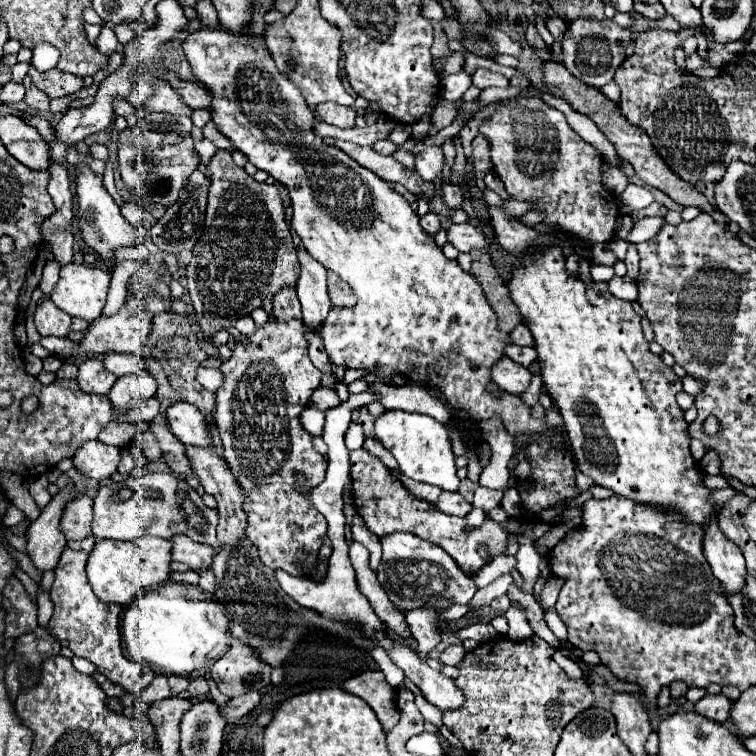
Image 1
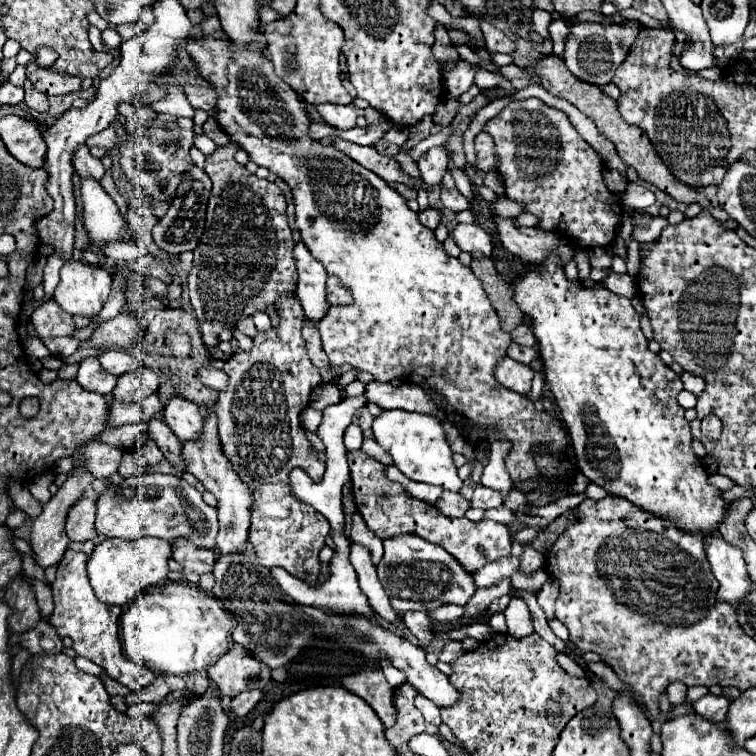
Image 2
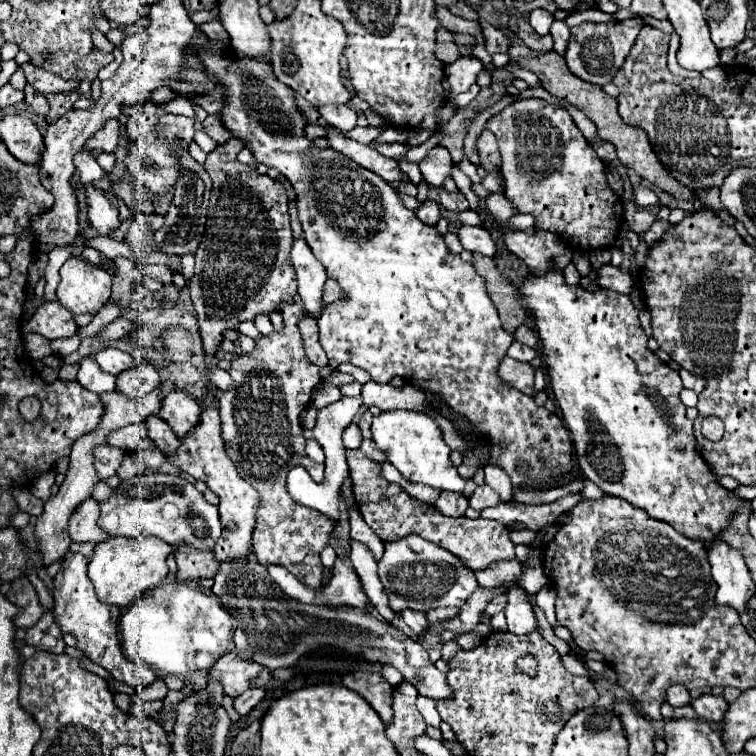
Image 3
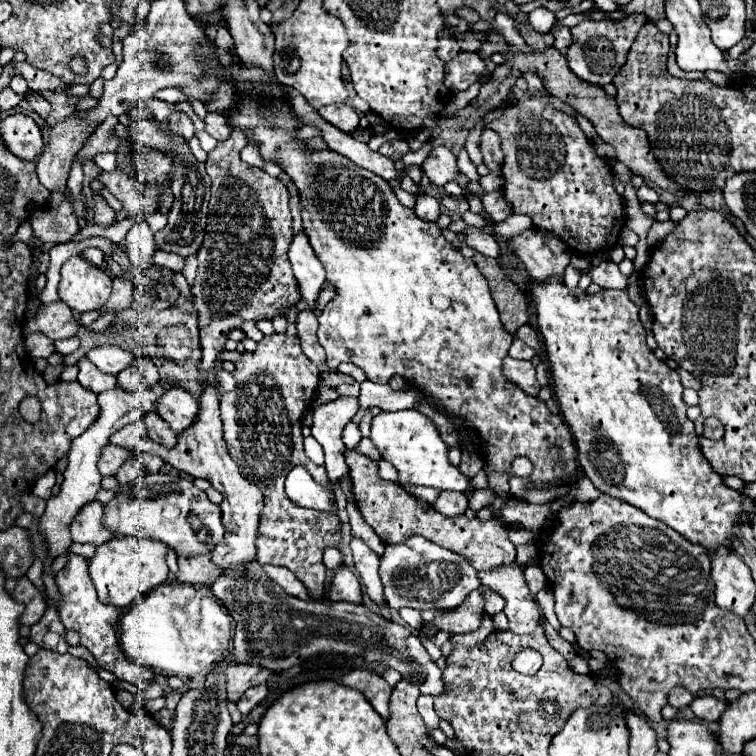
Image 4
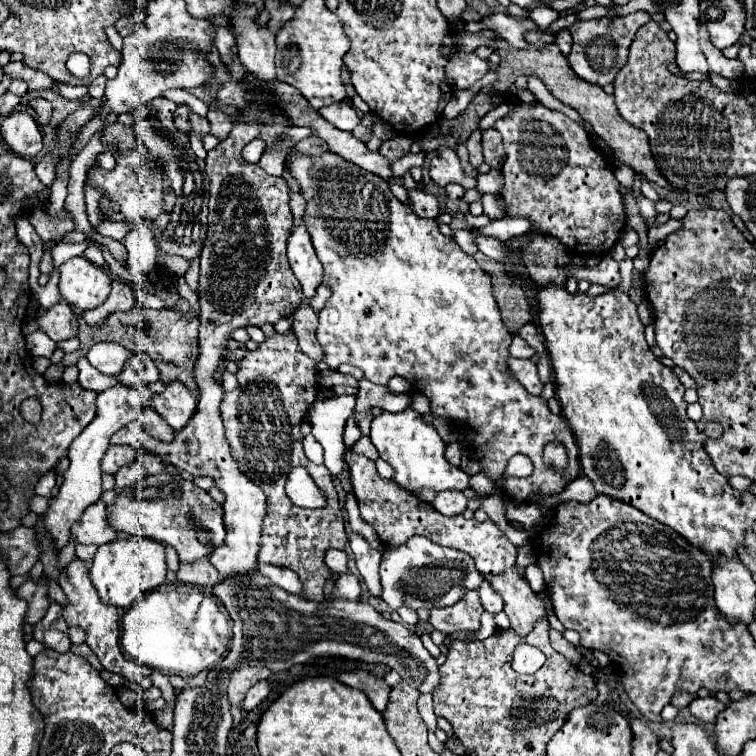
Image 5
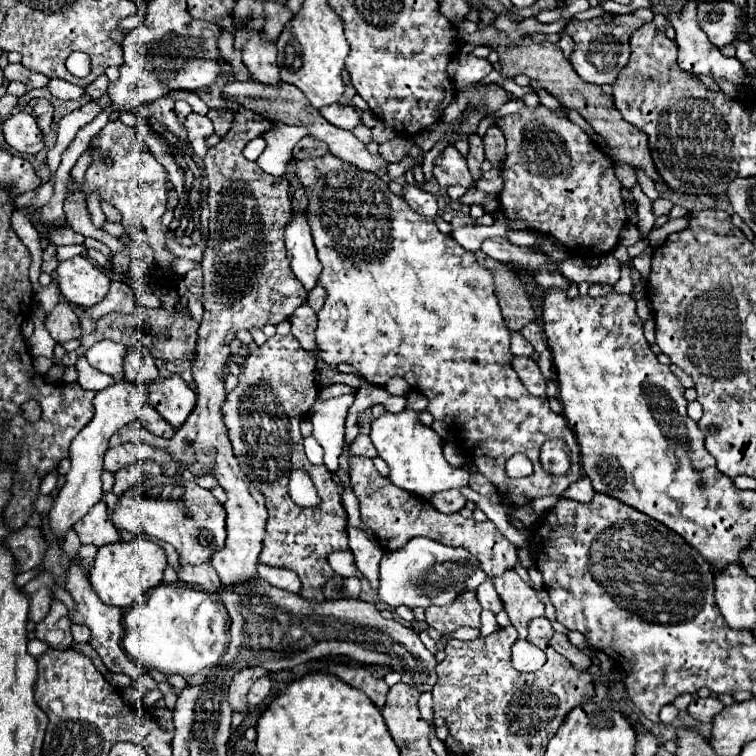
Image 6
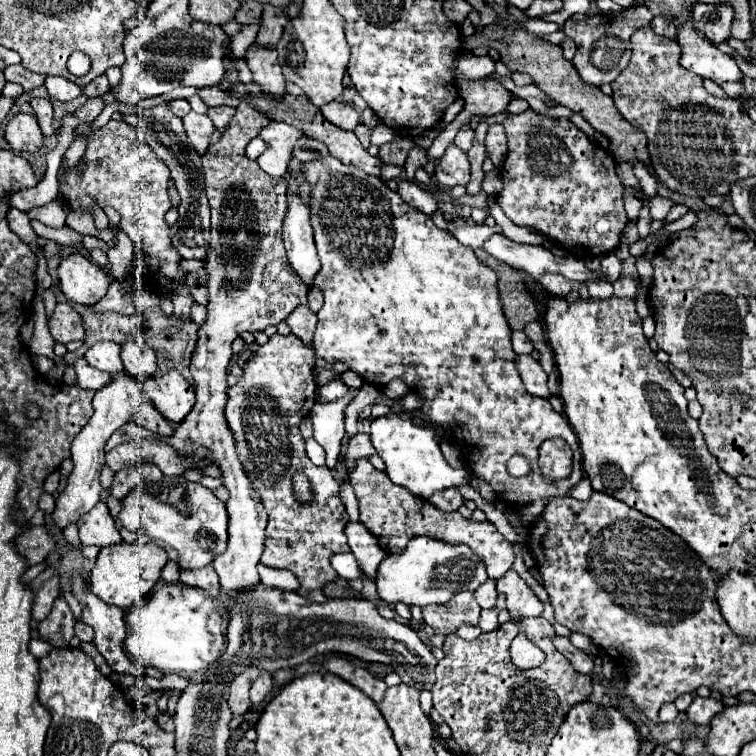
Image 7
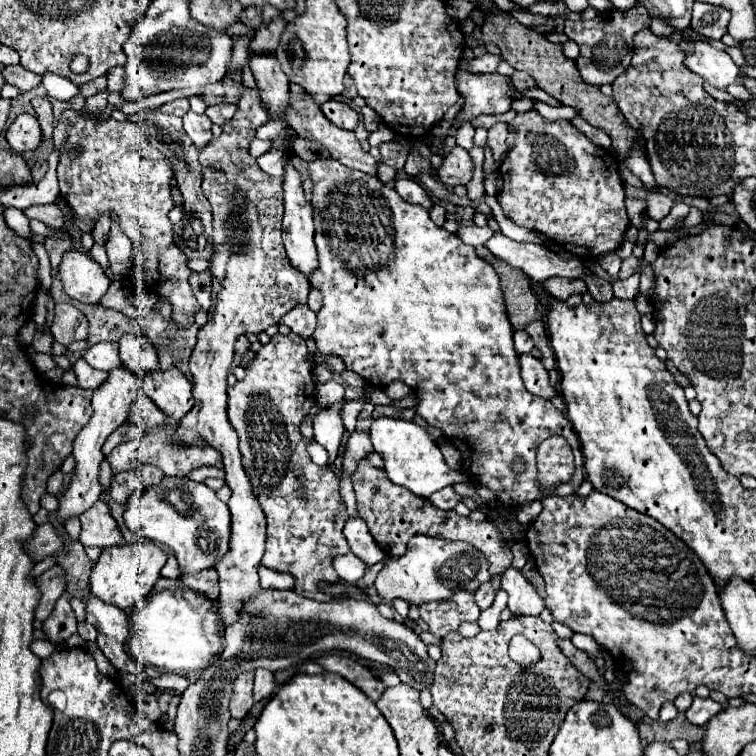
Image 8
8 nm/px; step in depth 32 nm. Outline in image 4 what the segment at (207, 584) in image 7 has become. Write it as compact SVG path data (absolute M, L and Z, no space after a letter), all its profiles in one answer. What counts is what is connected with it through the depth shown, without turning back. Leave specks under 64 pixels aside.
M198 556L192 560L178 560L180 570L176 578L184 584L214 584L220 572L216 572L216 564L212 564L210 556Z

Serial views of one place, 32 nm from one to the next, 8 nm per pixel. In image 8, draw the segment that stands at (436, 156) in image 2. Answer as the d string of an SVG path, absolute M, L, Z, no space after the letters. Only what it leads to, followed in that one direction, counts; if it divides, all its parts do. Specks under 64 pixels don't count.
M454 146L452 152L444 158L440 170L438 170L438 178L446 184L446 186L456 186L456 184L468 184L474 172L474 162L470 158L470 154L460 148Z

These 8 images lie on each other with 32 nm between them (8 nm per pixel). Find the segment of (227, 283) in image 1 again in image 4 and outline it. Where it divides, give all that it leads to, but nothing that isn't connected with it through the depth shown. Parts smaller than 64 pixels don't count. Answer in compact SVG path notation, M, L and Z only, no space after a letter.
M232 128L232 134L228 140L224 142L218 142L218 146L208 154L208 160L206 160L206 172L208 176L212 178L212 198L210 198L210 214L208 214L208 226L206 226L206 238L204 238L204 244L200 246L200 252L198 252L198 276L196 276L196 284L192 288L192 294L194 294L194 306L198 310L198 320L200 320L200 346L202 346L202 360L200 360L200 366L198 370L200 372L214 372L216 366L218 366L218 356L224 352L224 342L230 334L230 330L234 328L240 328L244 322L260 322L260 320L274 320L276 316L284 316L286 310L294 304L298 304L298 282L292 274L292 266L288 264L288 240L292 240L292 214L290 214L290 208L288 208L288 190L286 190L286 184L280 180L280 178L274 178L274 176L268 176L264 170L256 168L256 166L248 166L246 162L240 160L240 150L242 146L246 146L250 142L250 136L252 132L248 130L242 130L242 128Z

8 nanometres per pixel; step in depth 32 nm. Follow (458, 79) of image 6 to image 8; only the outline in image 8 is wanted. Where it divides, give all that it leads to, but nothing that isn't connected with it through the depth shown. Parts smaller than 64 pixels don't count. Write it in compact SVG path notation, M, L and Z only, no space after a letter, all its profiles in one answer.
M484 54L480 58L474 58L468 66L470 72L474 74L488 74L488 72L496 72L498 66L502 62L502 56L496 56L496 54Z

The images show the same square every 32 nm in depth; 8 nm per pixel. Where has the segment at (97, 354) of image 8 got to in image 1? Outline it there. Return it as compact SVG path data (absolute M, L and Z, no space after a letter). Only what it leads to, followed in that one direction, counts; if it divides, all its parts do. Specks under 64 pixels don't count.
M108 352L106 356L100 358L104 368L112 372L114 376L124 376L124 374L134 374L134 372L144 372L146 364L140 356L136 354L118 354L118 352Z

